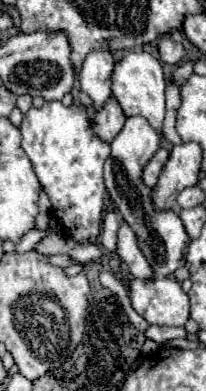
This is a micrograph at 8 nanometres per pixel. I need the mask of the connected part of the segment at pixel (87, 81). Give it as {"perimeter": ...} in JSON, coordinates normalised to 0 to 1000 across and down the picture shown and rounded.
{"perimeter":[[[447,130],[379,187],[398,233],[427,238],[427,248],[447,253],[447,274],[466,284],[485,284],[505,263],[534,253],[544,171],[553,171],[553,151],[534,130]]]}

